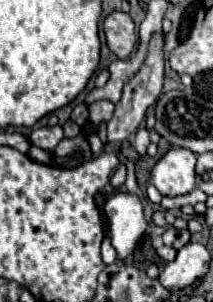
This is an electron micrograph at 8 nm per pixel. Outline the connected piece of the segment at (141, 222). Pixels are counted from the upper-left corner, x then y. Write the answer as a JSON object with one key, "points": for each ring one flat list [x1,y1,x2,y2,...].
{"points":[[118,191,106,201,104,213,108,219,112,245,118,253,118,259,124,261,128,255,132,255,138,239,148,227,140,197,134,193]]}

